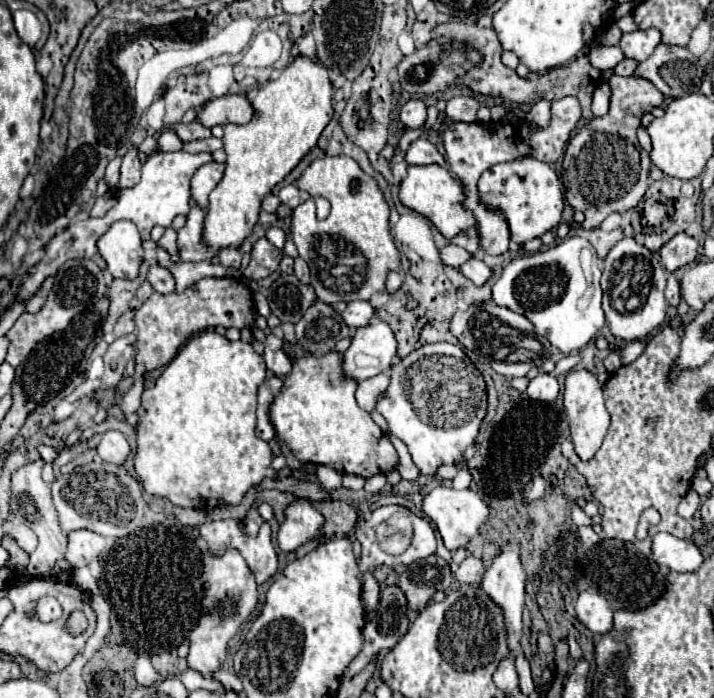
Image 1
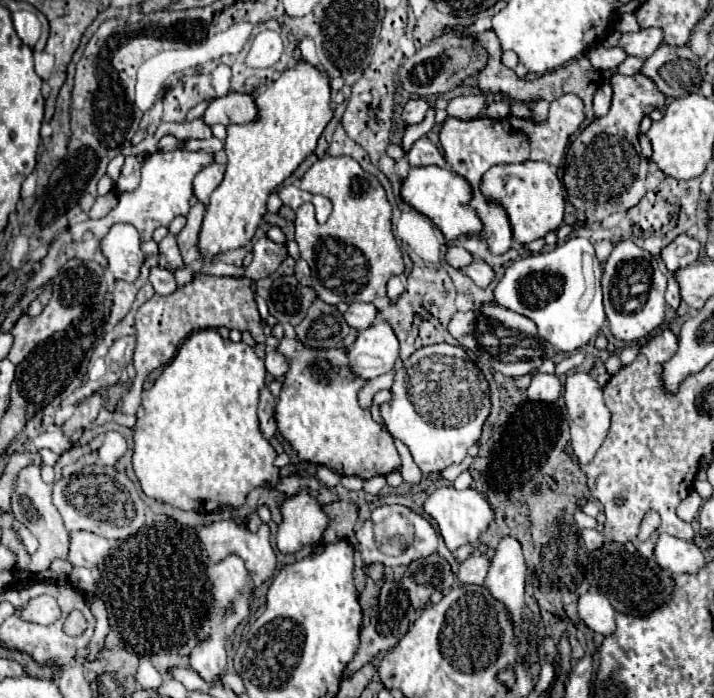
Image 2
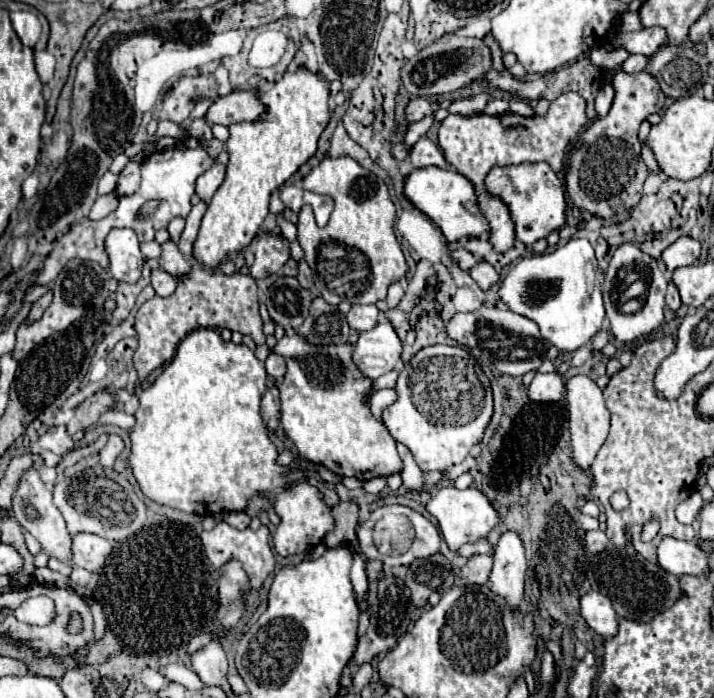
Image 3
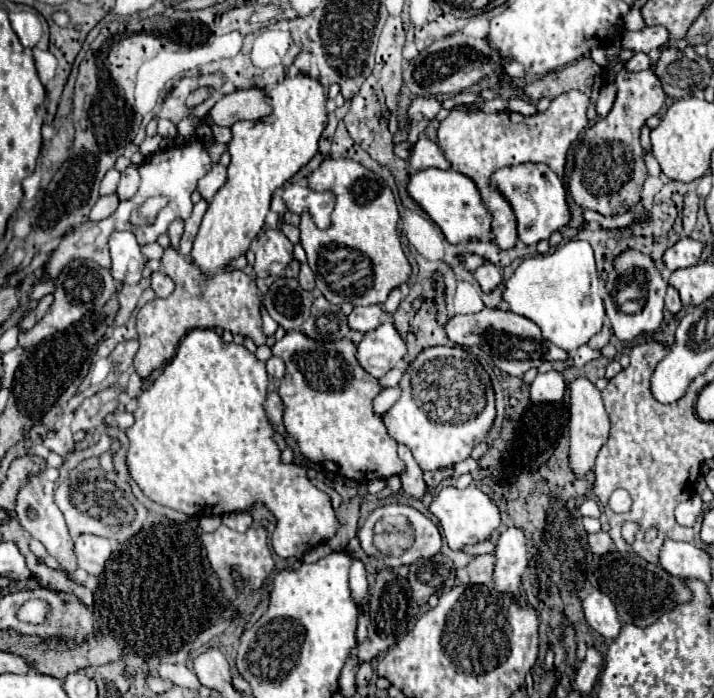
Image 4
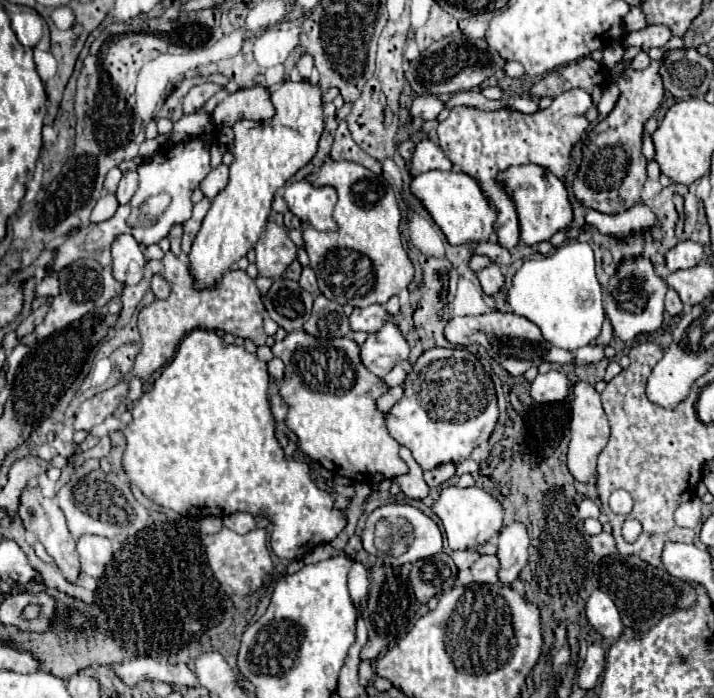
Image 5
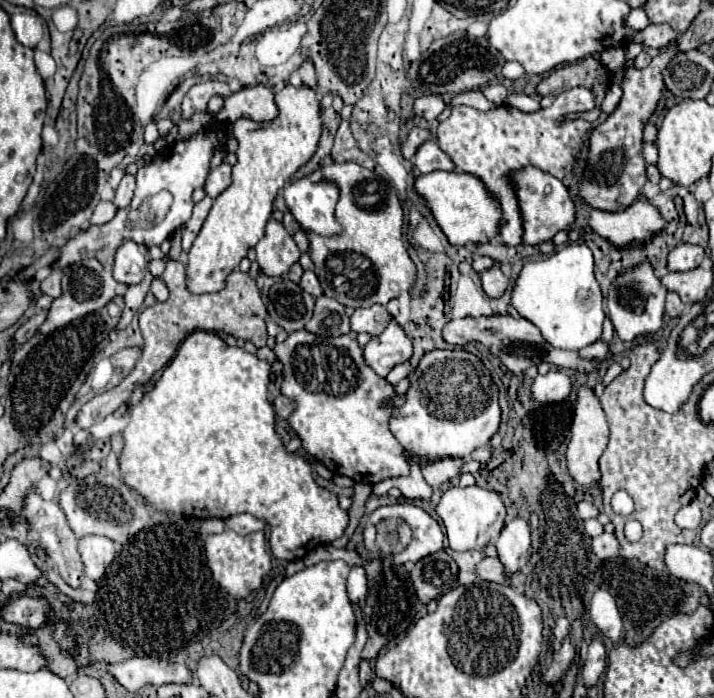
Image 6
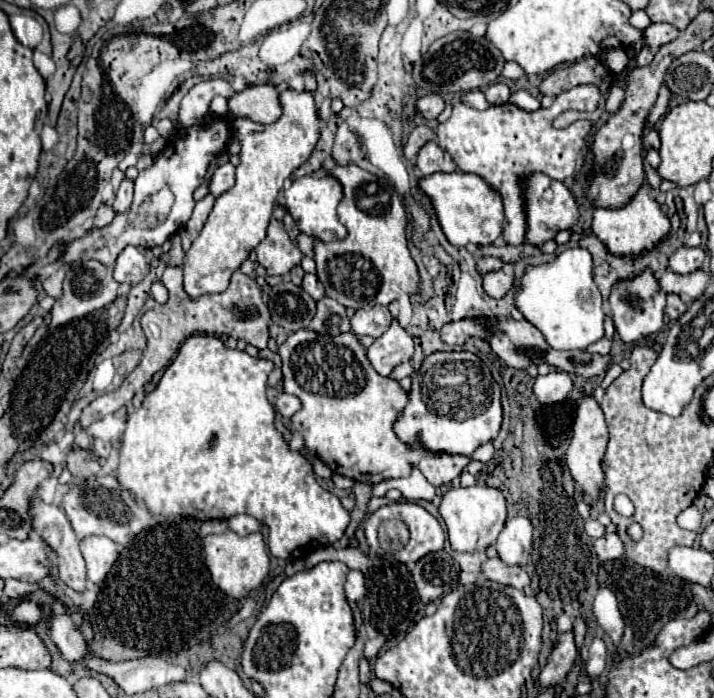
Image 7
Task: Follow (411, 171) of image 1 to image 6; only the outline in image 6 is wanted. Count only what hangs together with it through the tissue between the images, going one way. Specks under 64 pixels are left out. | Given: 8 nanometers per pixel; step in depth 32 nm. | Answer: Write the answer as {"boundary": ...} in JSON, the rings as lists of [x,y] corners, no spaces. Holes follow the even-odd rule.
{"boundary":[[[430,172],[422,174],[414,182],[414,190],[418,196],[426,200],[426,206],[430,208],[432,216],[436,218],[438,226],[446,234],[448,242],[454,246],[464,246],[468,242],[490,242],[498,234],[498,220],[500,220],[500,206],[498,202],[488,194],[486,188],[482,188],[482,182],[476,176],[464,174],[464,172]]]}

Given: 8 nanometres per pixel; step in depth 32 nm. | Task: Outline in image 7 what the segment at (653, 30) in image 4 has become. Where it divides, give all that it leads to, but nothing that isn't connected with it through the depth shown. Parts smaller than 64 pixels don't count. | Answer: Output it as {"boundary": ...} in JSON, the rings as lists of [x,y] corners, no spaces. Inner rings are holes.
{"boundary":[[[650,24],[650,26],[642,32],[642,38],[644,38],[644,42],[646,42],[650,48],[658,50],[660,46],[664,46],[664,44],[672,42],[674,38],[678,38],[678,34],[680,34],[680,32],[678,32],[674,26],[670,26],[670,24]]]}

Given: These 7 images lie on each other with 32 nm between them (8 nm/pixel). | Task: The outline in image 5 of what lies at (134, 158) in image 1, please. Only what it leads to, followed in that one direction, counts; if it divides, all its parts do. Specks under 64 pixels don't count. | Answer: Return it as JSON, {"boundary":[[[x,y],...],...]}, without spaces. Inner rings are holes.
{"boundary":[[[126,170],[126,172],[122,174],[122,180],[120,180],[118,190],[116,190],[118,202],[120,202],[120,204],[130,202],[130,198],[132,198],[134,192],[136,192],[136,188],[138,188],[138,172],[136,172],[136,170]]]}

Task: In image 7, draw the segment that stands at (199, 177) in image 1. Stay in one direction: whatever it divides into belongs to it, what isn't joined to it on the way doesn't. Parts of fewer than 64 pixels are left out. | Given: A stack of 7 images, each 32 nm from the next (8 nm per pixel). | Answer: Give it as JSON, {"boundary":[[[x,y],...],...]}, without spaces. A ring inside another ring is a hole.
{"boundary":[[[226,162],[226,164],[218,166],[216,172],[212,174],[210,184],[208,184],[208,190],[210,190],[210,194],[216,198],[216,196],[220,196],[222,192],[230,190],[232,186],[234,186],[234,166],[232,166],[230,162]]]}

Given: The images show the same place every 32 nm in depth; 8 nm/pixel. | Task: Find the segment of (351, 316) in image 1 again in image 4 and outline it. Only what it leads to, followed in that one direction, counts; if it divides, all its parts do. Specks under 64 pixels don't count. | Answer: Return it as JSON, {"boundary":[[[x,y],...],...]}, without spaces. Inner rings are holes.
{"boundary":[[[354,306],[354,310],[348,314],[348,324],[352,330],[358,332],[370,332],[380,324],[382,310],[374,306]]]}

